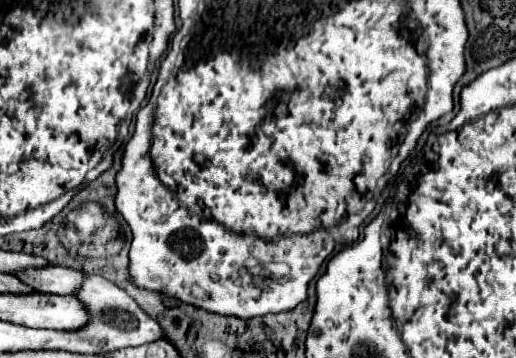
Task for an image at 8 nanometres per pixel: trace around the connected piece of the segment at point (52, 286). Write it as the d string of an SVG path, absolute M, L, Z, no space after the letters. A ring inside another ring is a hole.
M47 266L47 270L25 270L23 274L17 274L21 282L27 282L29 286L35 286L35 290L43 294L65 294L73 296L79 292L85 274L71 268L61 266Z

